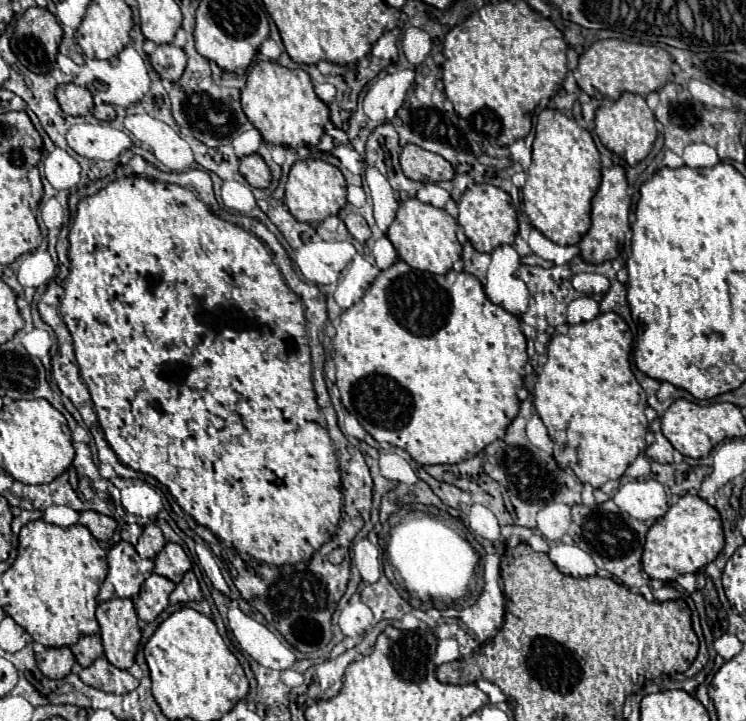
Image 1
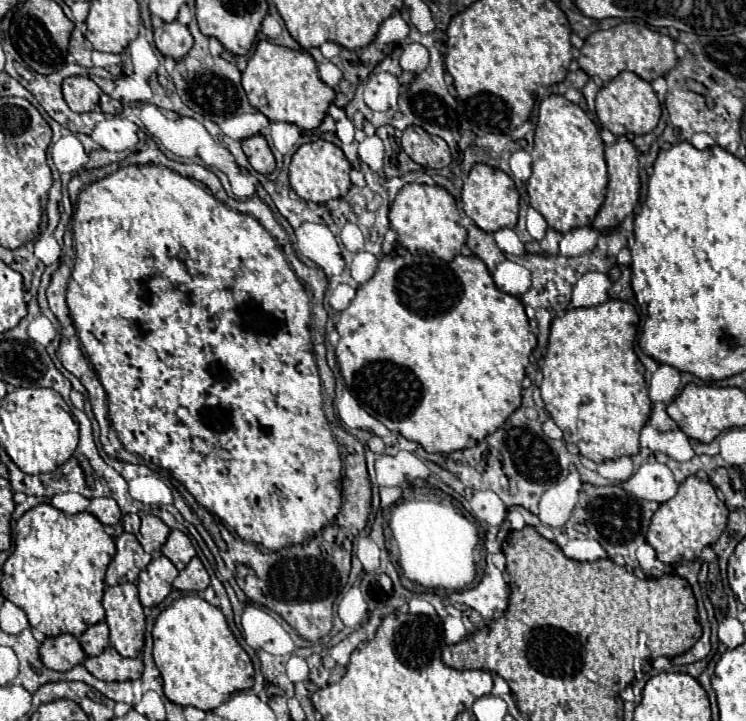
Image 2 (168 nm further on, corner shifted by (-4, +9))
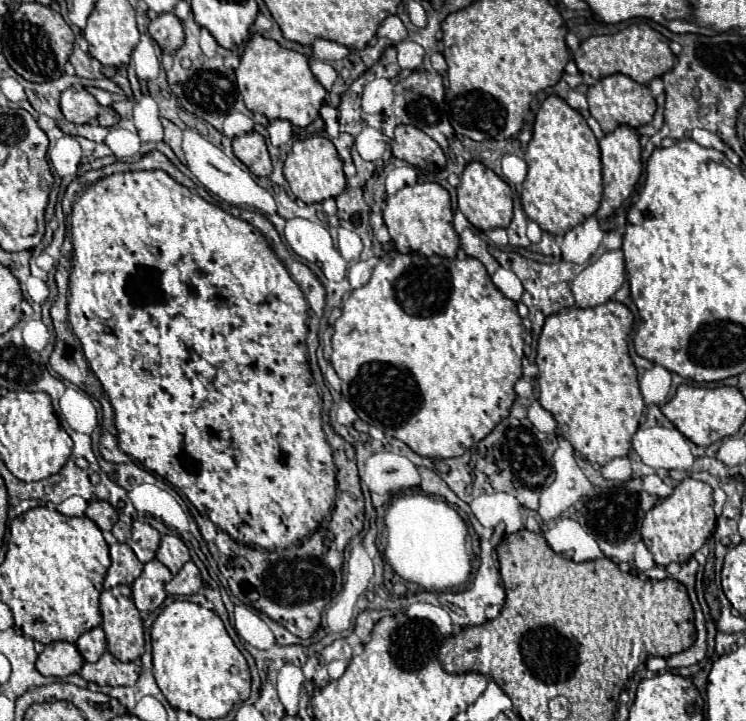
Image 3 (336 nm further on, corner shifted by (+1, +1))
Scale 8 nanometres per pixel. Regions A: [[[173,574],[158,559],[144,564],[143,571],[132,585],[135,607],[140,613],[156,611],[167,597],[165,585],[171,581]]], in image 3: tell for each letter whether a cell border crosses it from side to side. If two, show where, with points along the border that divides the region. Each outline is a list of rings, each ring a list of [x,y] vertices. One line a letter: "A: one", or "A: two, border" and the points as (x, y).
A: one

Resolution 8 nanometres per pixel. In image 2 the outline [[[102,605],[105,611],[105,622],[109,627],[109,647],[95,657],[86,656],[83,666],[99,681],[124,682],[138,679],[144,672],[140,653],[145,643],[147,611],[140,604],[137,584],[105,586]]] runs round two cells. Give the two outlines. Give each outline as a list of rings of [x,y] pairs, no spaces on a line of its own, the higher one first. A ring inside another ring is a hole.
[[[137,584],[105,586],[102,605],[109,627],[109,646],[122,657],[140,656],[145,643],[147,611],[140,604]]]
[[[106,647],[100,655],[87,657],[83,666],[99,681],[124,682],[138,679],[144,672],[143,659],[120,656],[114,647]]]

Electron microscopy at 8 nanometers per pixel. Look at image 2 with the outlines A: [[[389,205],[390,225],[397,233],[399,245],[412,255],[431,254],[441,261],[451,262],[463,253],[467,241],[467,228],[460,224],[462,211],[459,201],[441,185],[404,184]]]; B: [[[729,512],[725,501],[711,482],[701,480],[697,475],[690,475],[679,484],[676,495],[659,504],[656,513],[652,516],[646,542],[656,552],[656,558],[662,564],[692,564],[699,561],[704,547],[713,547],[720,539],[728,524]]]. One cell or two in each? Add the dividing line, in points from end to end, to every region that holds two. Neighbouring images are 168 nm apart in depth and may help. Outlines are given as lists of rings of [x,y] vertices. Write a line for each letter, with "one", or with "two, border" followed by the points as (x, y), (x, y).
A: one
B: one

